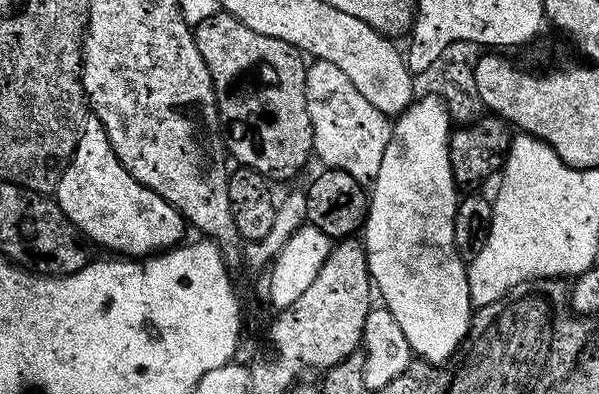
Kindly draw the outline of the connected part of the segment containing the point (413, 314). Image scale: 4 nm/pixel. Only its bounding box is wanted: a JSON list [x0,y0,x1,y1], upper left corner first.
[362,96,474,363]

